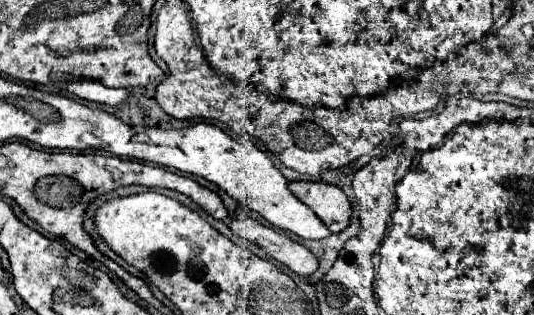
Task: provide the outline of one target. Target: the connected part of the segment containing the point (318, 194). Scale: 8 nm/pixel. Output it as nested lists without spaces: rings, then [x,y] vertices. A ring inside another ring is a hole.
[[[292,181],[290,191],[304,201],[332,233],[338,233],[350,225],[352,205],[340,187],[324,181]]]

